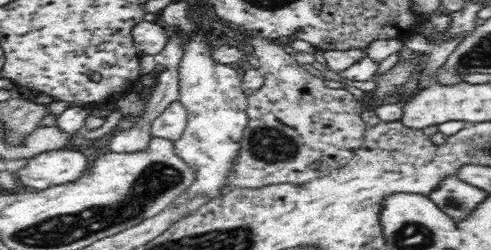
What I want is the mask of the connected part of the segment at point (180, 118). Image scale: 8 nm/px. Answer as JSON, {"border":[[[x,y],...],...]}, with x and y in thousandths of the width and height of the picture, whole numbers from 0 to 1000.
{"border":[[[365,400],[348,408],[310,492],[308,544],[363,560],[381,504],[381,476],[379,428]]]}

